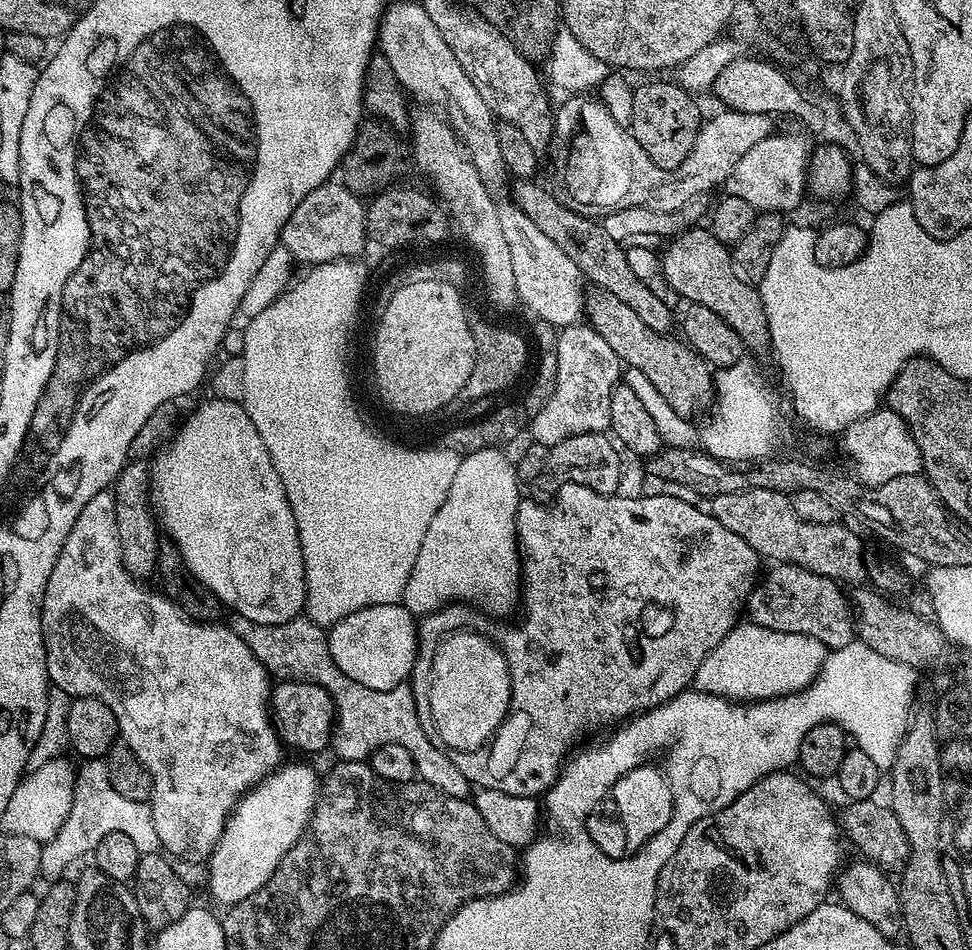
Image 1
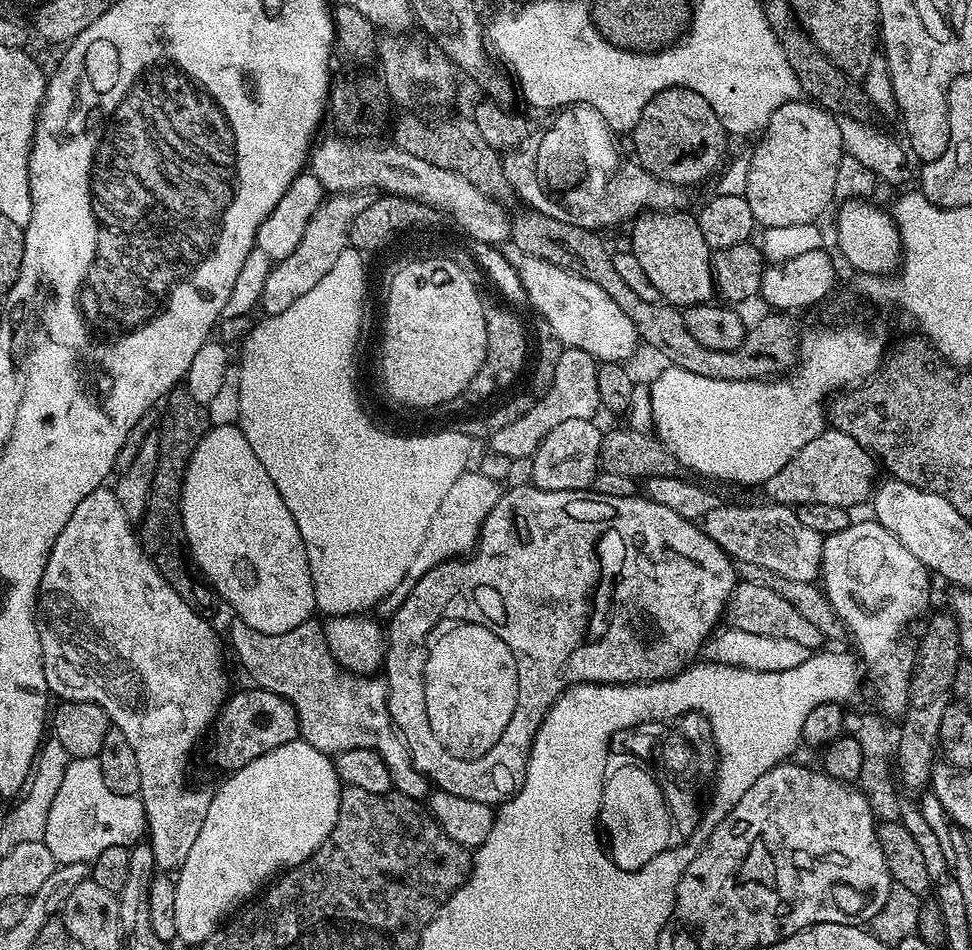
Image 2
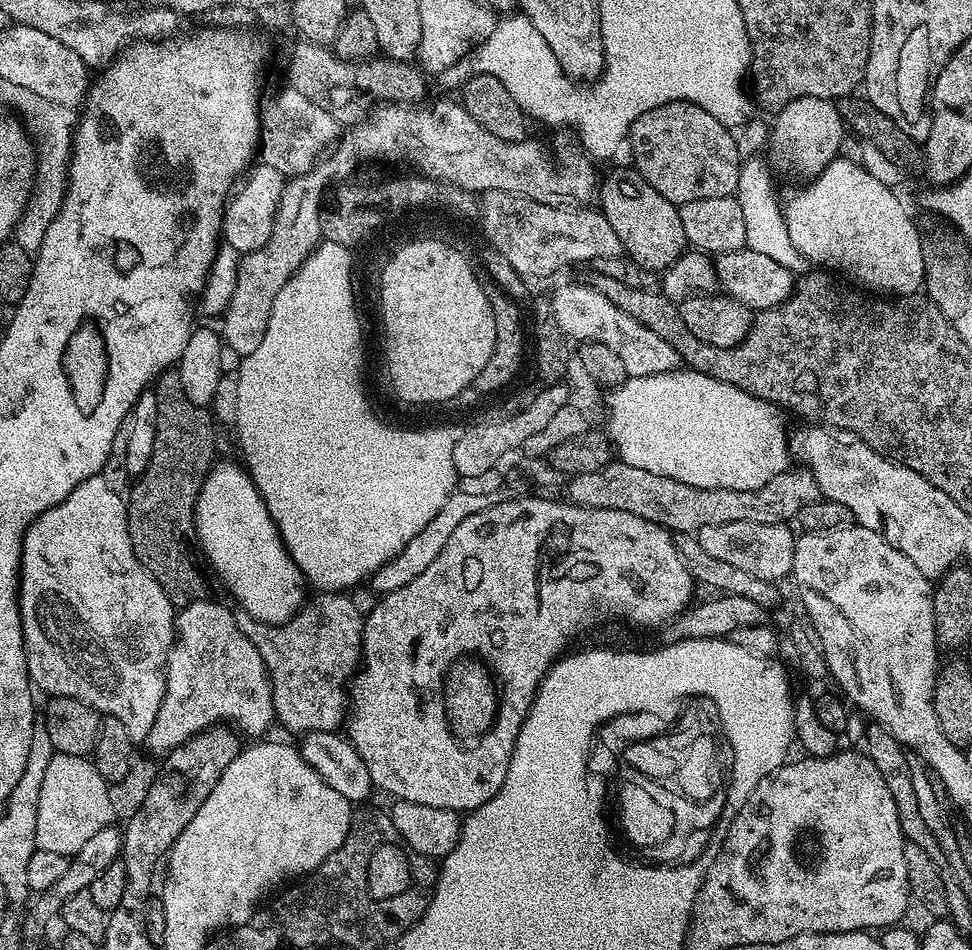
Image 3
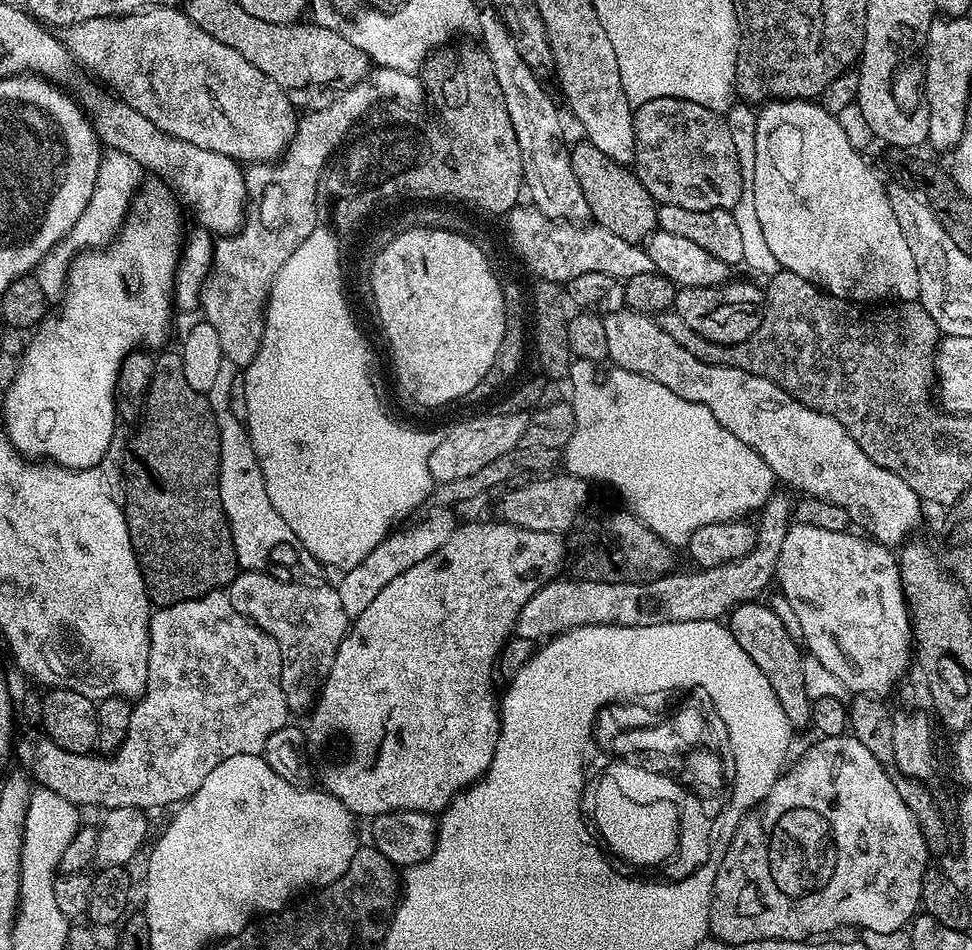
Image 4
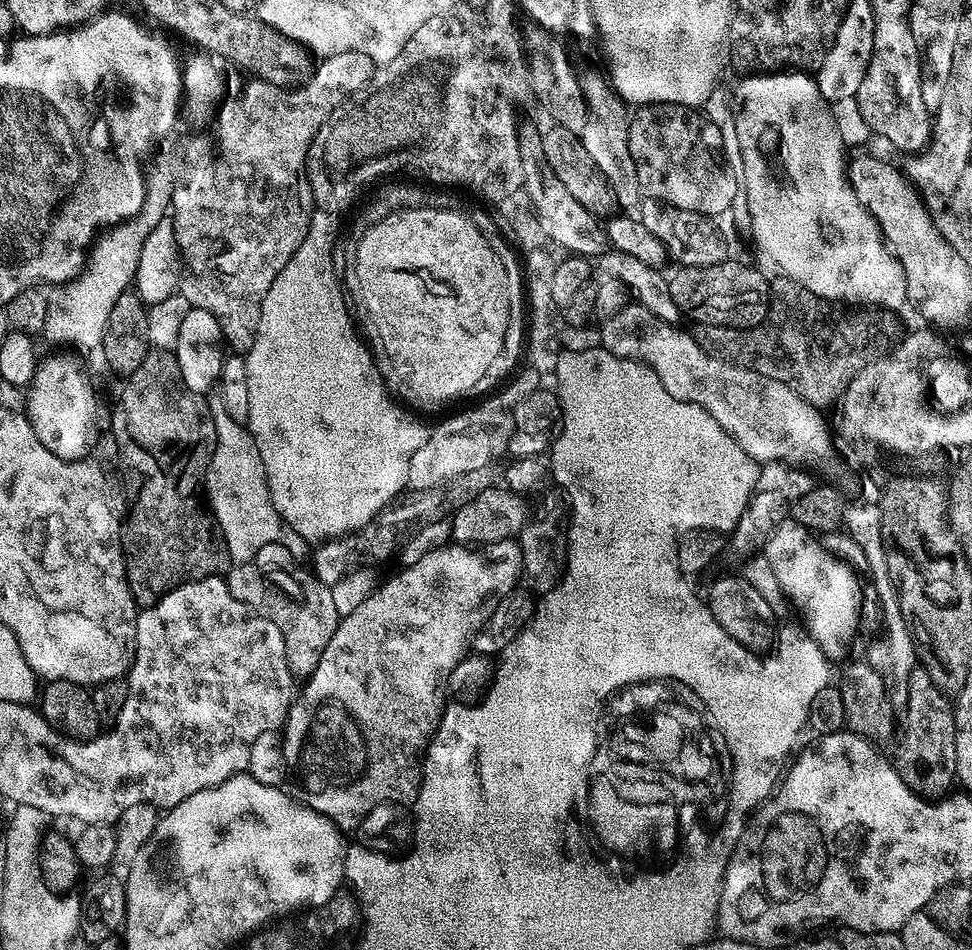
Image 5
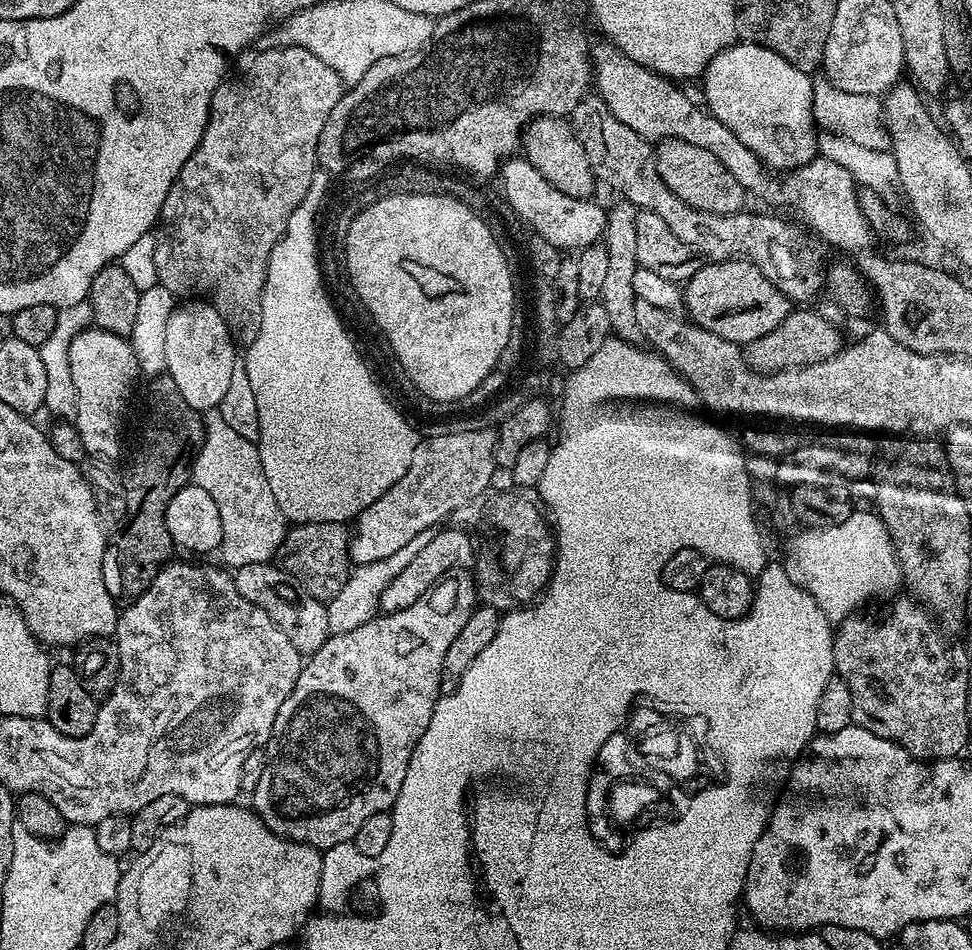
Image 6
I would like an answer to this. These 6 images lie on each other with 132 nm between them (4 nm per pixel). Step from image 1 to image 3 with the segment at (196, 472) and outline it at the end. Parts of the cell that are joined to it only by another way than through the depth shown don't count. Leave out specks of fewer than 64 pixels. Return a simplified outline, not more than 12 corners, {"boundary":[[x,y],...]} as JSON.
{"boundary":[[213,463],[200,549],[239,607],[284,624],[306,581],[252,477]]}

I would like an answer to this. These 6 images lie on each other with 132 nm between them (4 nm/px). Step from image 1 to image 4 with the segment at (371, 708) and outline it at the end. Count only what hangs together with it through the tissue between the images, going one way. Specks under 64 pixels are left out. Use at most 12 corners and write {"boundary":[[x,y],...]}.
{"boundary":[[241,570],[230,606],[278,642],[289,713],[316,703],[350,618],[332,584]]}

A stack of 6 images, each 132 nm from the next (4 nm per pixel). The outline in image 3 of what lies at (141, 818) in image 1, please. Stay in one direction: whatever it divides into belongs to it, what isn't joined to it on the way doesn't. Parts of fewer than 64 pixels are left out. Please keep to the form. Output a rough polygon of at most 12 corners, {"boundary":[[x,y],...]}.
{"boundary":[[61,752],[38,794],[37,849],[66,857],[113,823],[108,781]]}

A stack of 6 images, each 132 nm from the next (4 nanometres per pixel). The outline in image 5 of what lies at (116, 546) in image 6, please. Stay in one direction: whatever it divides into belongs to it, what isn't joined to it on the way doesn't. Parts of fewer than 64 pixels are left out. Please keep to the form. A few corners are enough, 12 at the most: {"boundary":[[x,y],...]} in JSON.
{"boundary":[[149,350],[112,408],[137,609],[233,563],[196,517],[208,396]]}

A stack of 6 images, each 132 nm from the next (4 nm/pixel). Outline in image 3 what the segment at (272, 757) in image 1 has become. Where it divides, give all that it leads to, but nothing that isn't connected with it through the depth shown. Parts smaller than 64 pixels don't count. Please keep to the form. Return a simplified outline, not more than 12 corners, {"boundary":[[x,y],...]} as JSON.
{"boundary":[[103,475],[20,546],[28,678],[147,741],[177,609]]}

